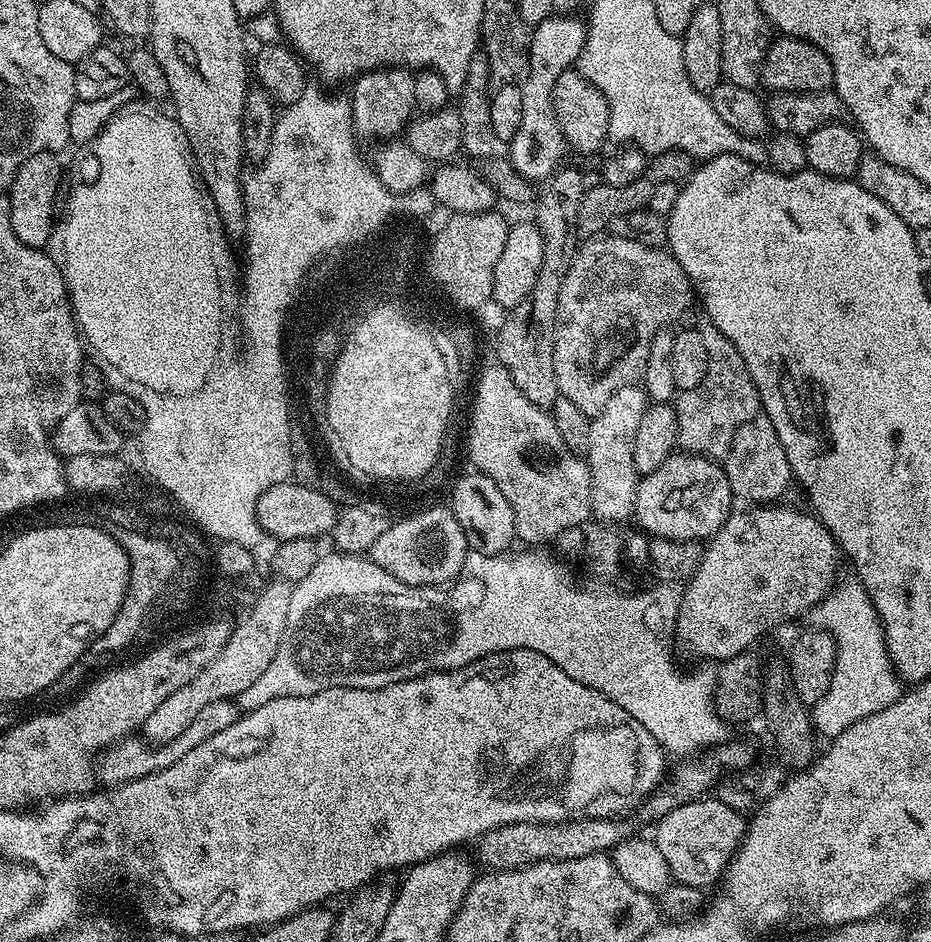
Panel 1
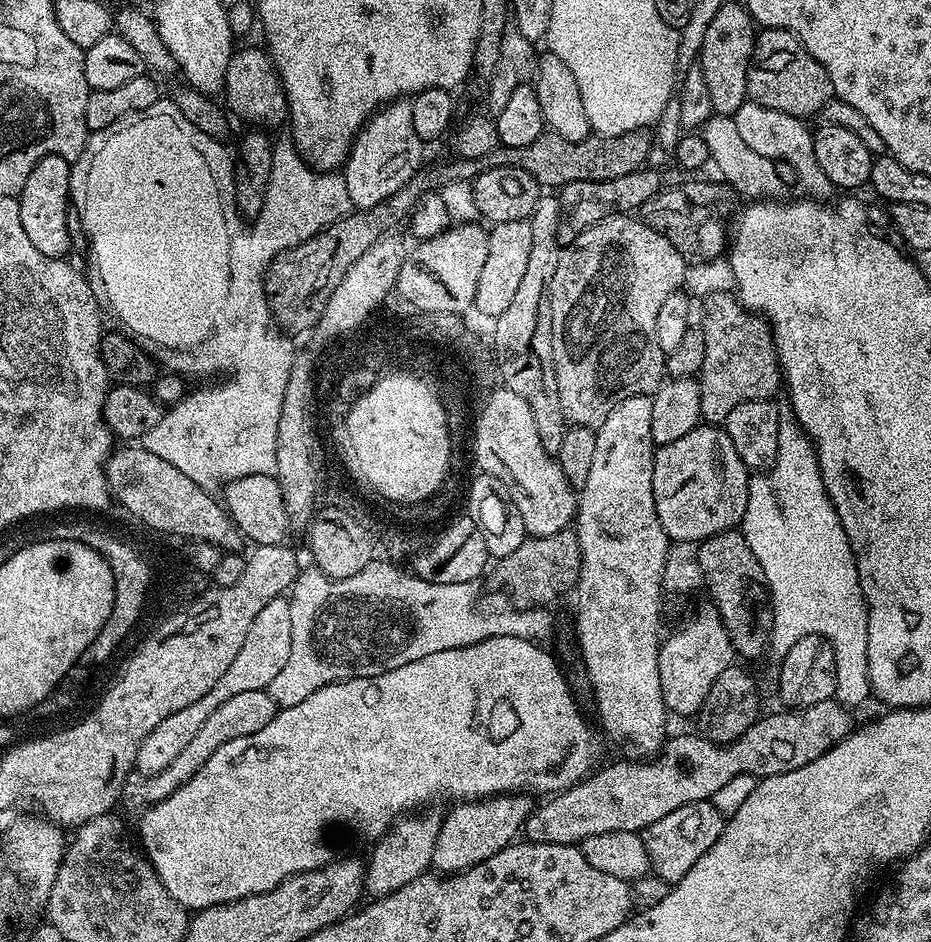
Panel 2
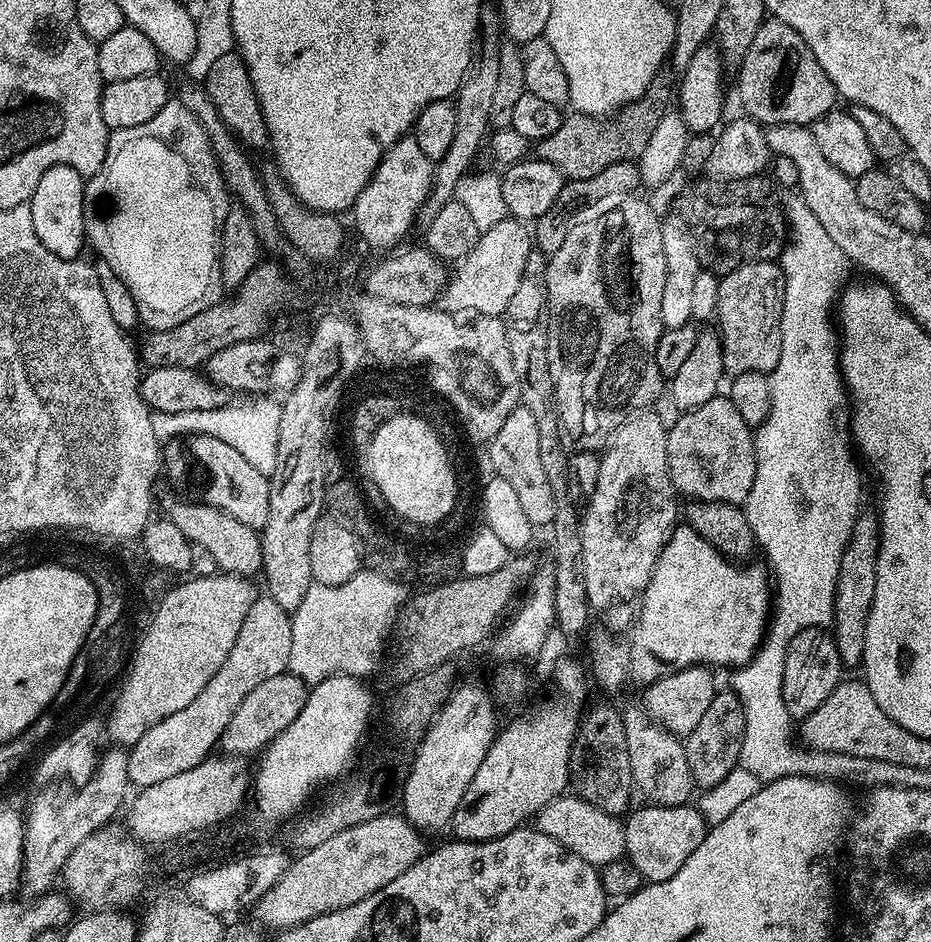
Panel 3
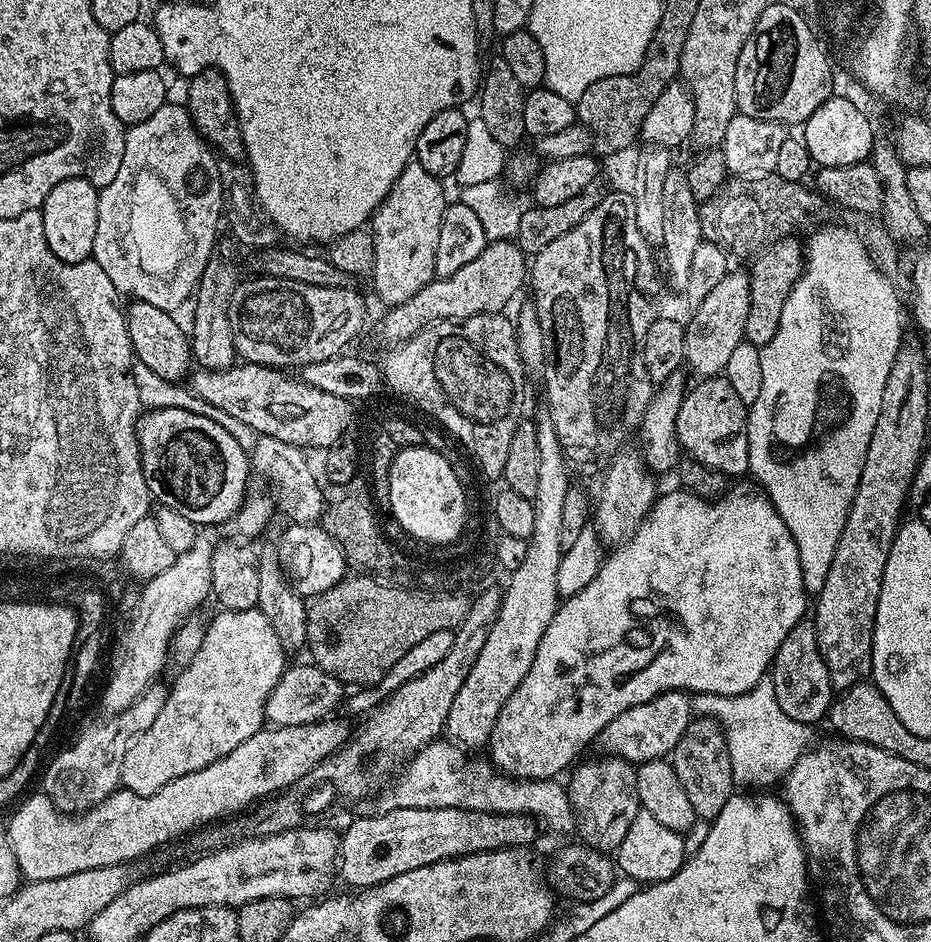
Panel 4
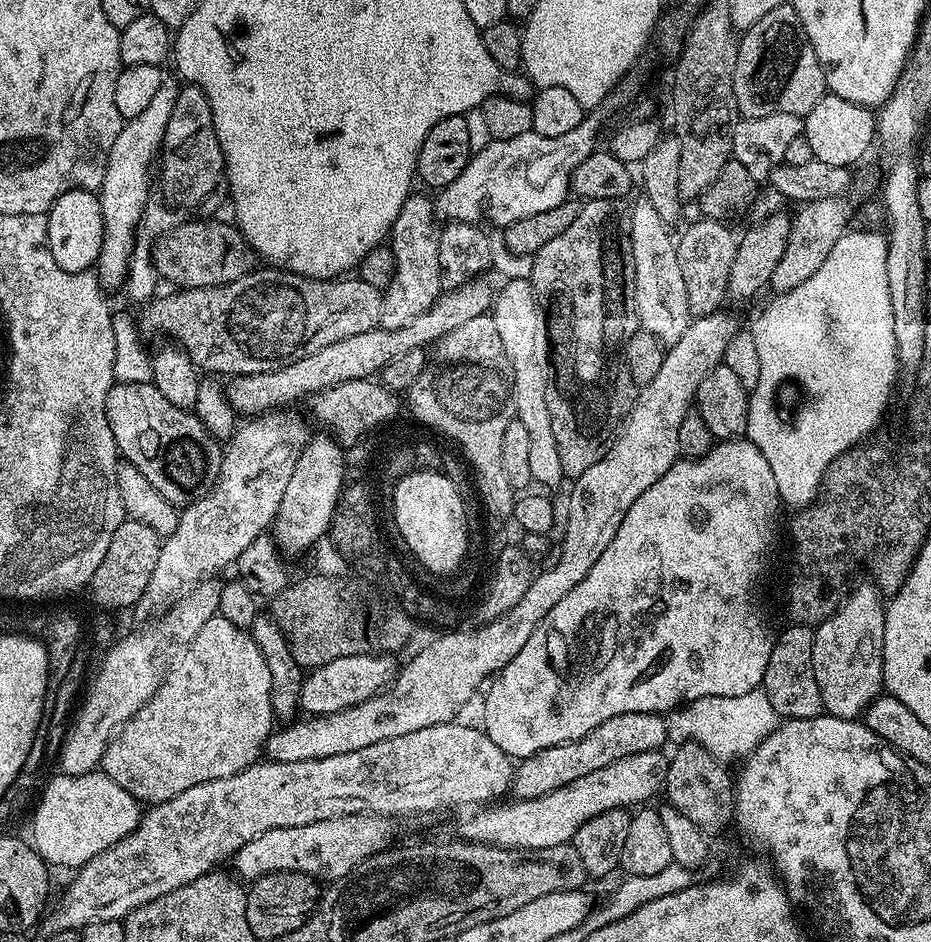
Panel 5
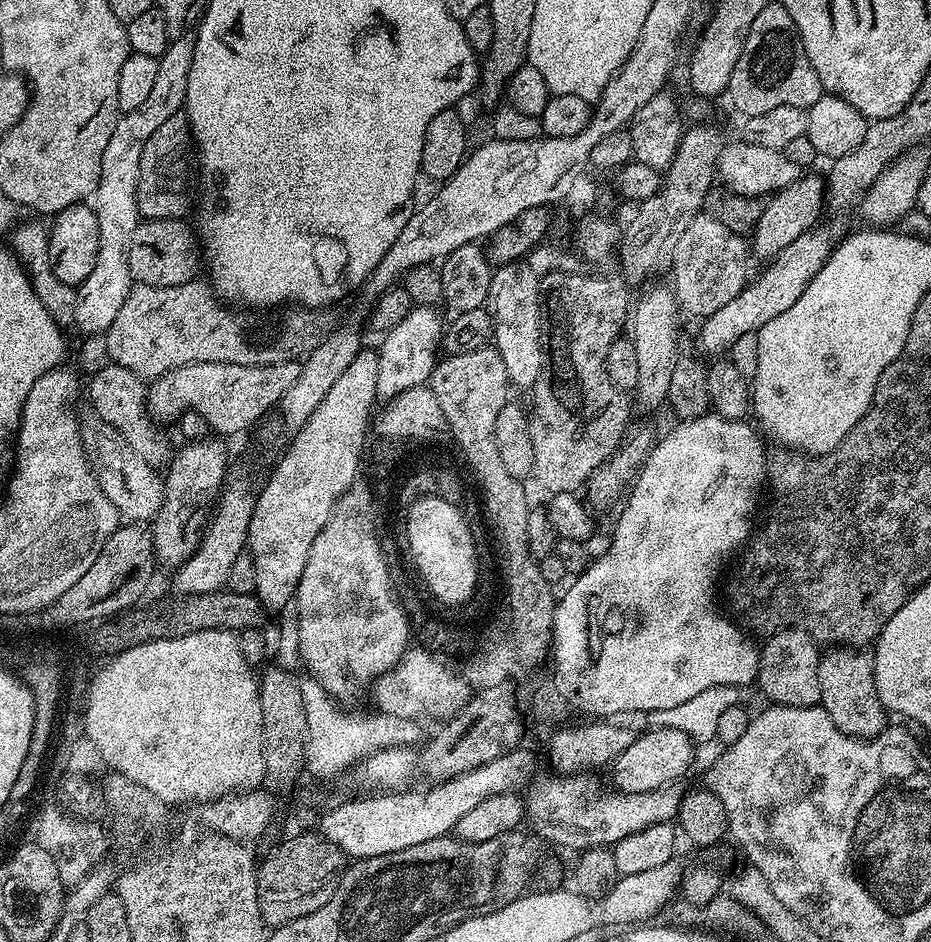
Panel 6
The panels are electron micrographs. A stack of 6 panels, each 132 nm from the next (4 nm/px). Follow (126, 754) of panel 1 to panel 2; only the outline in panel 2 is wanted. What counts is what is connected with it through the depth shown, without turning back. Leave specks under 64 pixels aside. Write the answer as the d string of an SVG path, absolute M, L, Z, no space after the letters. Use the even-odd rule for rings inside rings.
M246 690L242 694L234 694L234 698L222 702L222 706L218 706L218 710L214 710L214 714L210 714L210 718L202 722L198 734L190 738L187 746L171 760L170 766L158 770L158 774L144 774L135 770L130 773L120 795L123 807L143 810L157 804L162 798L168 798L174 790L178 790L178 786L190 782L190 778L206 764L206 758L213 756L222 745L234 742L234 738L246 738L246 734L262 730L266 722L276 717L277 711L278 705L272 701L272 696L267 690Z

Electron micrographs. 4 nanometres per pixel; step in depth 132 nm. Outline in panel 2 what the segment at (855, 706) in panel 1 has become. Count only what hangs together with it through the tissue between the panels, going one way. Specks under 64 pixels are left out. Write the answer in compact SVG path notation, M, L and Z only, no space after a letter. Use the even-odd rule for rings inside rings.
M781 423L778 454L772 467L749 479L746 514L742 524L746 529L748 544L754 550L754 558L758 558L766 574L768 595L772 597L771 651L783 654L790 646L794 646L794 642L798 642L798 638L825 636L836 649L835 699L849 705L869 699L868 604L864 600L856 559L846 538L846 530L842 528L842 522L824 489L816 448L799 424Z

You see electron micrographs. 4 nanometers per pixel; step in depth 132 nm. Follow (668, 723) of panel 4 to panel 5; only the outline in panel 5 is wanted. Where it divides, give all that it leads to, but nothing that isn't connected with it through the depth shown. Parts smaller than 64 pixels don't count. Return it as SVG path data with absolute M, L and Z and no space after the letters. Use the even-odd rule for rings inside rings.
M627 712L606 718L602 726L594 726L594 730L582 738L523 757L514 768L511 795L517 800L533 800L558 786L566 786L566 782L583 778L593 770L602 770L602 766L610 766L610 762L618 762L618 758L630 758L630 754L663 749L667 740L668 722L659 712Z

